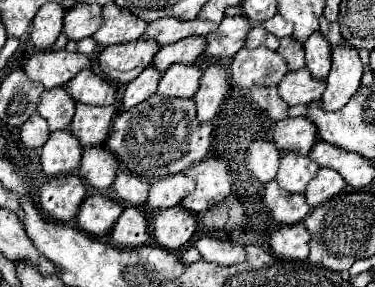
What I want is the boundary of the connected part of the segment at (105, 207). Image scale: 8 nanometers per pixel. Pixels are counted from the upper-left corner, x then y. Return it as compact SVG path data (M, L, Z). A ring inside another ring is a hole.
M91 195L79 207L77 229L91 237L107 235L107 233L111 233L121 211L123 211L123 207L115 199L109 199L103 195Z

